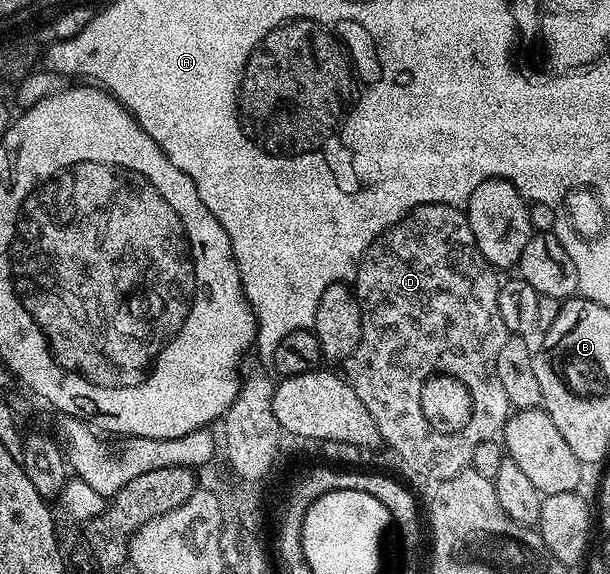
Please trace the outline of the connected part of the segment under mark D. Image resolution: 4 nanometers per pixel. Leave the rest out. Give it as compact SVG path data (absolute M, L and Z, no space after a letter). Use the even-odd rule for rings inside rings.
M423 204L410 209L393 228L387 228L371 244L356 266L354 295L362 310L362 338L358 342L358 350L354 350L354 354L346 361L347 382L354 394L362 398L366 410L370 410L380 431L381 441L392 447L393 454L410 471L417 472L420 476L429 476L432 482L454 478L454 474L469 467L474 446L478 446L478 442L497 439L503 433L504 424L510 415L506 390L502 390L502 382L498 379L498 354L502 354L502 346L506 346L510 333L498 310L498 290L502 280L496 276L499 276L497 269L486 262L486 258L482 258L482 250L478 250L478 242L474 242L474 230L470 230L467 215L460 208L451 208L445 204Z

